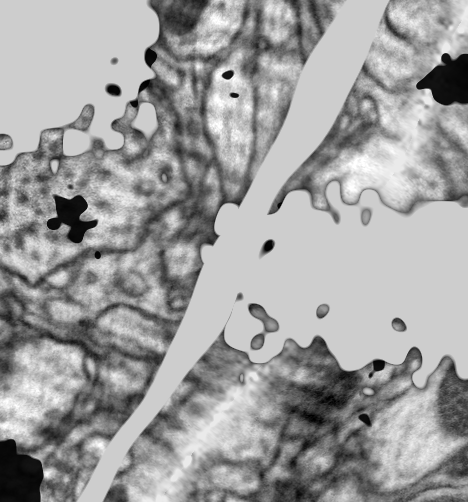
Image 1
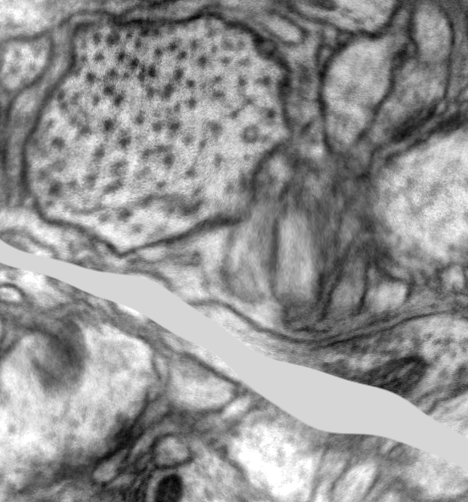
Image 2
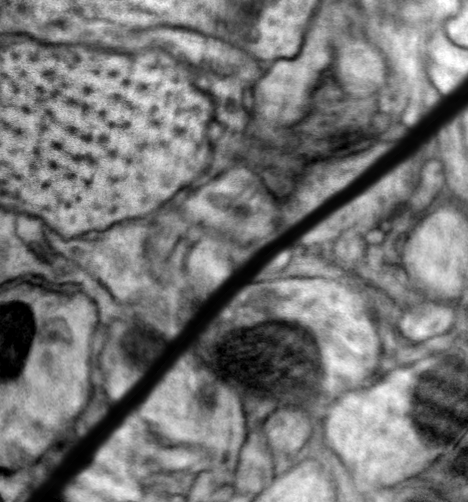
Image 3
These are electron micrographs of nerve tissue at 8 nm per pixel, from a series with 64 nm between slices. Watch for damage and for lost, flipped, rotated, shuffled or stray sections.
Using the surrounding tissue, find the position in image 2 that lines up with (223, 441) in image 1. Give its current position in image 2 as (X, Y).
(269, 477)

